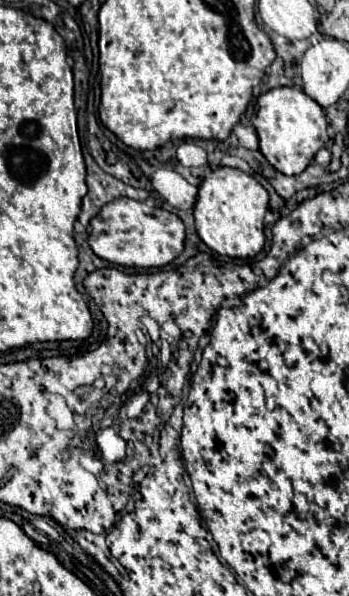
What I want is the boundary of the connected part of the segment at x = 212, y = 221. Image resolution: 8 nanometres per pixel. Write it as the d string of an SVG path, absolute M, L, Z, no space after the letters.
M217 167L199 186L195 203L195 229L211 251L237 259L253 259L265 243L263 219L267 205L269 195L255 177L243 173L241 169Z

